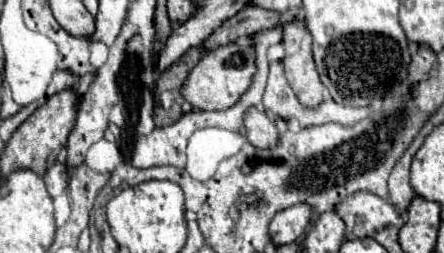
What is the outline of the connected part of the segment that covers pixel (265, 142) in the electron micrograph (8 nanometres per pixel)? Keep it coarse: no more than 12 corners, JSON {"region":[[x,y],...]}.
{"region":[[263,111],[245,113],[243,135],[259,149],[279,143],[279,129]]}

